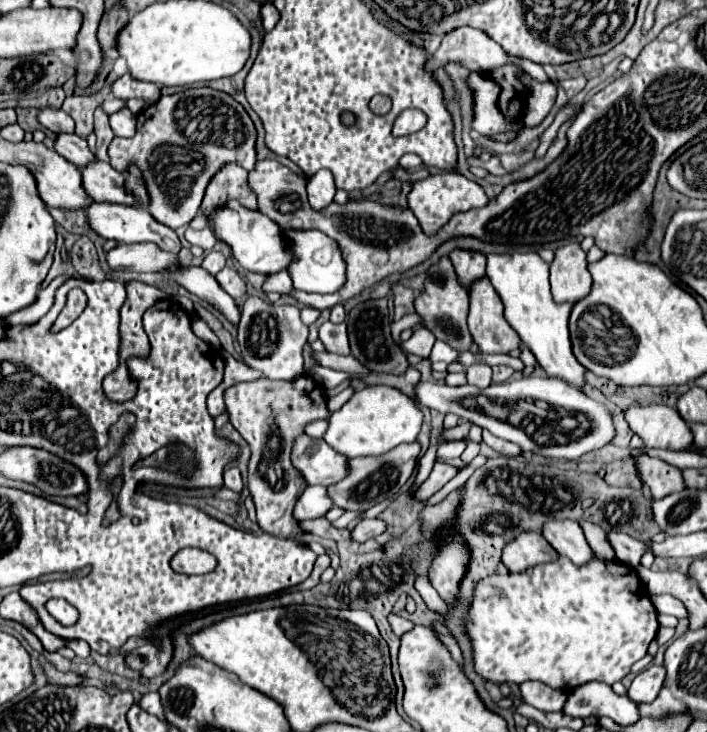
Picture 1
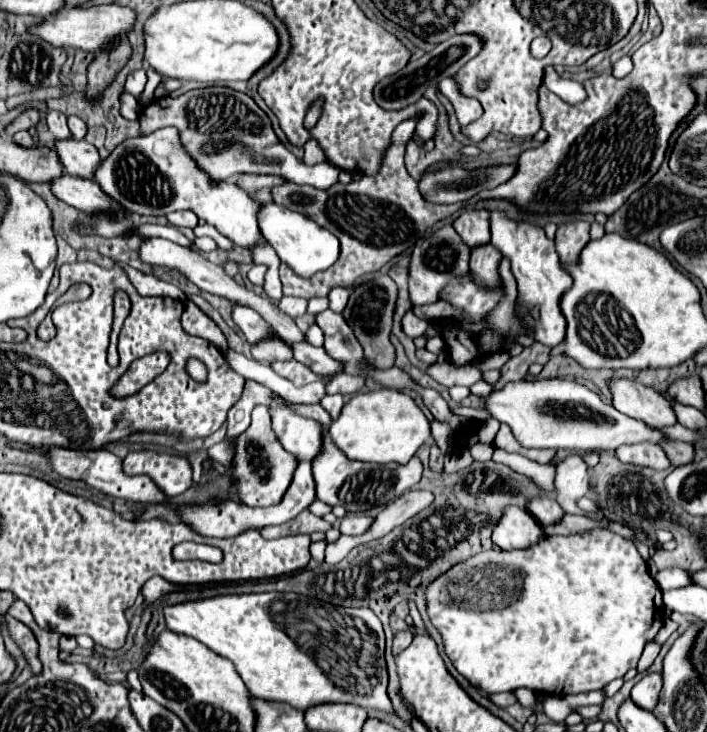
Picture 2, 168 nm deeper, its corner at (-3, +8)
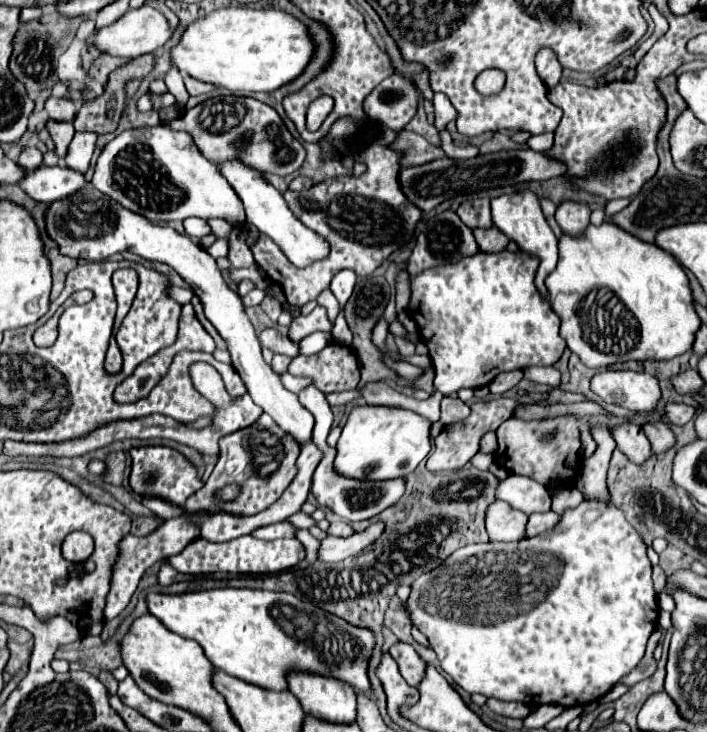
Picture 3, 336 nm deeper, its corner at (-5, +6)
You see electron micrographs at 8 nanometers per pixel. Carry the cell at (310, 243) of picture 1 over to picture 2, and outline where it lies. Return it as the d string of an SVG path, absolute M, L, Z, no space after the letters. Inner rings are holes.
M261 203L257 221L261 225L261 235L277 251L279 259L301 277L309 277L317 271L329 269L339 257L339 239L301 213L289 211L277 203Z

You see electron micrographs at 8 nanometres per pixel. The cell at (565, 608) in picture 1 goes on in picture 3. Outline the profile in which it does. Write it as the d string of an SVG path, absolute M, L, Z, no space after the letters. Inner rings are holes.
M583 501L575 509L567 509L561 515L561 521L549 533L541 533L539 537L527 537L517 543L477 543L465 545L457 549L439 569L423 573L415 585L411 587L411 595L405 601L405 609L413 619L413 625L429 639L429 645L435 649L439 663L451 679L469 693L483 693L485 697L495 697L501 701L519 701L529 707L539 707L543 703L557 703L561 707L577 707L587 705L591 701L601 699L607 691L615 687L625 675L629 675L639 661L643 659L645 645L649 635L657 627L657 593L651 581L651 563L647 559L647 545L639 537L639 533L625 521L623 511L613 507L613 503L595 503Z

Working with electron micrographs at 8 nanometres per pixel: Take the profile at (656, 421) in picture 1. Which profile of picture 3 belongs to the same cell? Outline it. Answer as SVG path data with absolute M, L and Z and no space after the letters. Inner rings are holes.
M603 371L591 379L591 389L605 401L633 413L653 411L661 399L657 377L635 371Z

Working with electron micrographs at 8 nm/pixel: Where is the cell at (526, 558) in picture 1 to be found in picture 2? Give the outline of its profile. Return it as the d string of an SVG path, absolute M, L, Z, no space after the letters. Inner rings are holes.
M505 507L493 529L493 543L501 549L525 549L545 537L541 525L521 507Z

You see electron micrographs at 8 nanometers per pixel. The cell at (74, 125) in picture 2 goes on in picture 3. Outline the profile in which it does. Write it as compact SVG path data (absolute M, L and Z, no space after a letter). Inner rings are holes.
M77 131L71 145L69 145L67 167L85 173L89 167L93 149L95 149L95 139L97 139L97 135L91 131Z

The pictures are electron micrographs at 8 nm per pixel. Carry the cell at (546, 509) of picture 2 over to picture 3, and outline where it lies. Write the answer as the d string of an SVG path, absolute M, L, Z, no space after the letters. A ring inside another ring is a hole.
M511 473L507 479L503 479L499 483L497 499L509 503L513 509L527 515L551 511L551 495L547 493L547 489L525 475Z

